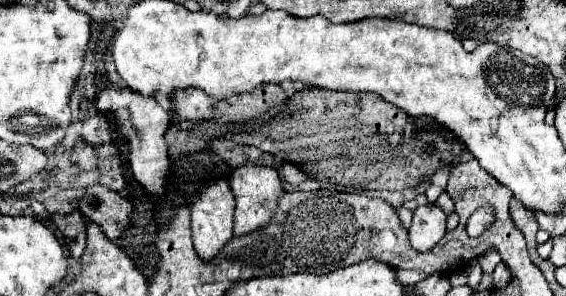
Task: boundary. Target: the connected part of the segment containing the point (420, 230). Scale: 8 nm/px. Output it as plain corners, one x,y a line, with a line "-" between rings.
436,204
418,206
408,228
408,240
414,250
426,252
434,248
446,234
446,214

